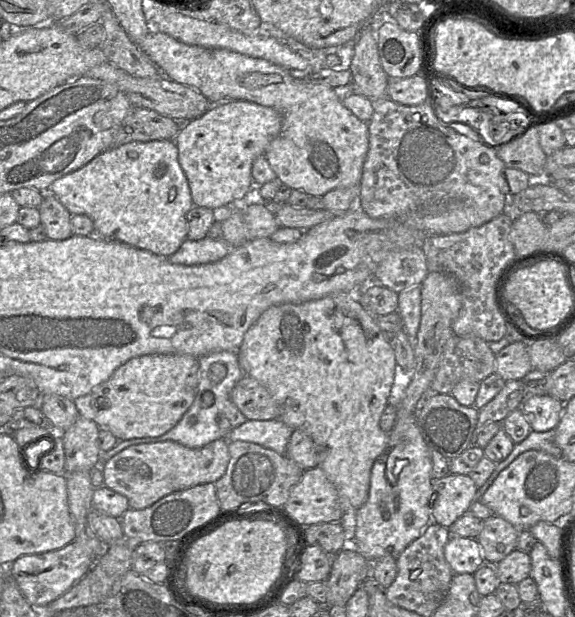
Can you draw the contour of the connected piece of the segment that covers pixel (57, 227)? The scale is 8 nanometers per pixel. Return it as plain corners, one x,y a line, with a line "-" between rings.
44,193
42,203
38,207
40,224
45,228
48,239
65,240
71,237
71,214
52,194

